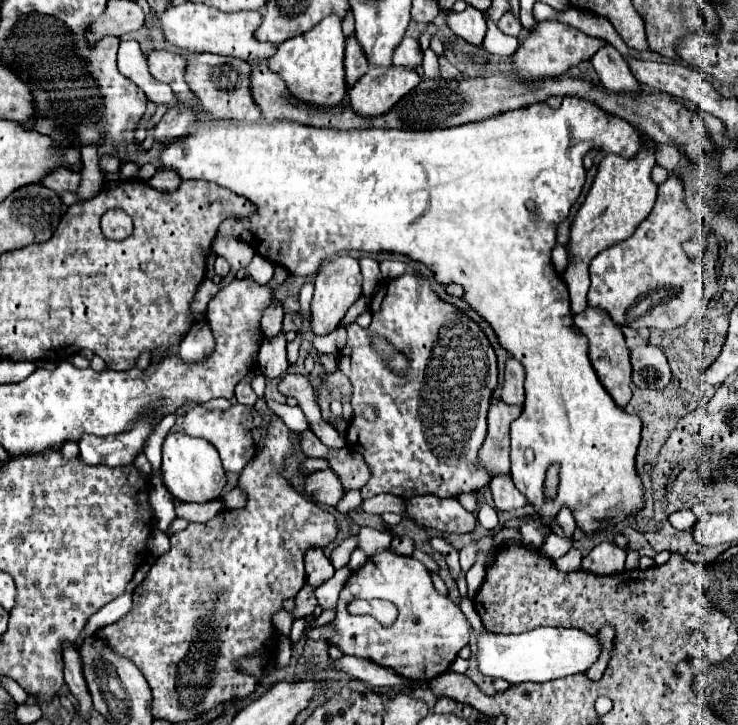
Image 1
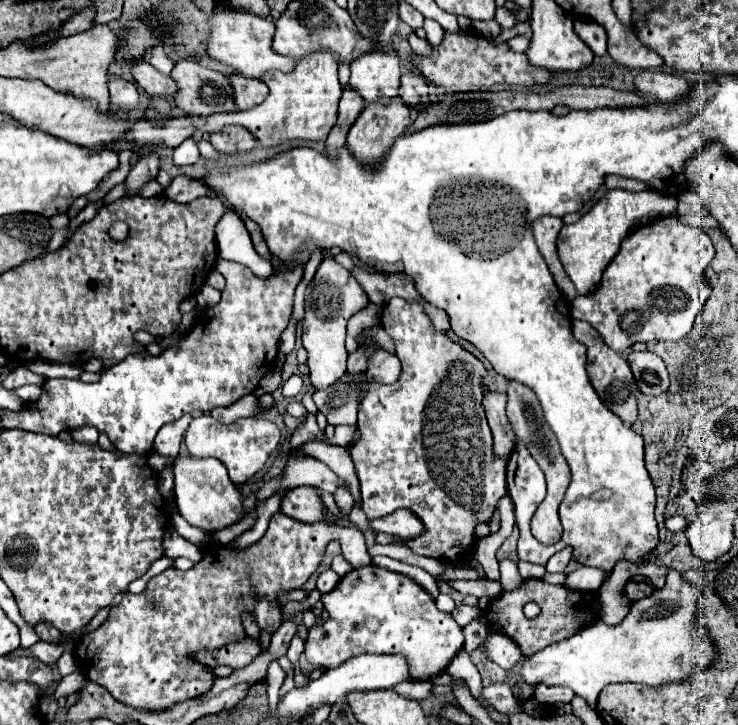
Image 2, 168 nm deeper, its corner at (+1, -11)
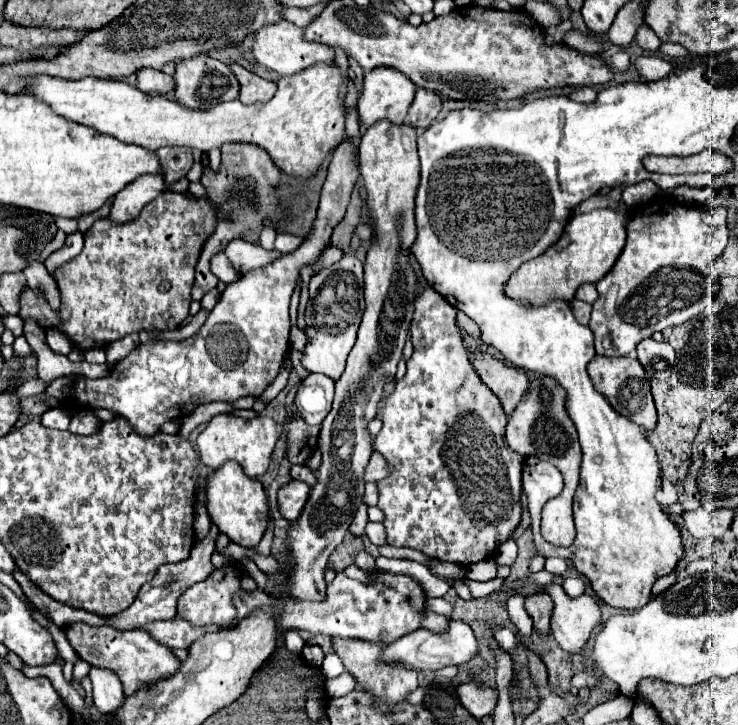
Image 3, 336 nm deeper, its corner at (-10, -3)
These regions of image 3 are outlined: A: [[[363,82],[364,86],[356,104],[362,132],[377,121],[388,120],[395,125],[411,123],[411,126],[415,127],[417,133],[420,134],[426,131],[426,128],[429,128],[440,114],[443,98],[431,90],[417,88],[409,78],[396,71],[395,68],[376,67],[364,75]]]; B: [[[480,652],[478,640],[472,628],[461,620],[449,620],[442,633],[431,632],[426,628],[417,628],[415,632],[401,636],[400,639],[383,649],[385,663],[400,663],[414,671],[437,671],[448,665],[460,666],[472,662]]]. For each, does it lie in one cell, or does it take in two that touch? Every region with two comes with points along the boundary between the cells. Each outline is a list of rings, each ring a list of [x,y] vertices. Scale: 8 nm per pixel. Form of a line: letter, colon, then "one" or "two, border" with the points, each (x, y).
A: two, border (417, 88), (409, 105), (406, 121)
B: one

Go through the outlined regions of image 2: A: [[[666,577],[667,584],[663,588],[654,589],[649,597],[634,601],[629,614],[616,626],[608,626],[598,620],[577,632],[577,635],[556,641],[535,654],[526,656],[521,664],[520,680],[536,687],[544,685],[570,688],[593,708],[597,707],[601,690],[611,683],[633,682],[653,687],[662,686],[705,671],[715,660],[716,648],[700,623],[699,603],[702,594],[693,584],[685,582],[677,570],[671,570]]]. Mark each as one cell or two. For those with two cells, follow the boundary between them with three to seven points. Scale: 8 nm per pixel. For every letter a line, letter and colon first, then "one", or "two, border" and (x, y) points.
A: one

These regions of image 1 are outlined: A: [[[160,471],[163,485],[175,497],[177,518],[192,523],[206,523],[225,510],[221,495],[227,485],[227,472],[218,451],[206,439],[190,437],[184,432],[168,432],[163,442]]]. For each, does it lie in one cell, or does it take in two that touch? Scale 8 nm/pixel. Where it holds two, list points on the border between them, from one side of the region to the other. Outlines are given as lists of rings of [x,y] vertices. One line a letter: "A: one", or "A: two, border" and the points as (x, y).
A: two, border (220, 500), (209, 500), (206, 502), (176, 501)

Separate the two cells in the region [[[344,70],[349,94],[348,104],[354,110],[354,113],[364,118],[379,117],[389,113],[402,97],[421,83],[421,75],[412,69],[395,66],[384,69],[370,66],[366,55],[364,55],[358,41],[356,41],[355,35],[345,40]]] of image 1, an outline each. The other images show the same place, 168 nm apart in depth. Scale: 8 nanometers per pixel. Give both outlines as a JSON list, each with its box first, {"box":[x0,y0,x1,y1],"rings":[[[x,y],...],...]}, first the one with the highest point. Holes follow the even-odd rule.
[{"box":[344,36,370,91],"rings":[[[350,36],[345,40],[344,59],[345,79],[348,91],[354,87],[355,82],[358,82],[367,73],[370,67],[366,55],[364,55],[358,41],[356,41],[356,36]]]},{"box":[348,66,421,117],"rings":[[[371,66],[348,91],[348,104],[358,116],[379,117],[389,113],[402,97],[416,88],[421,83],[420,76],[412,69]]]}]

